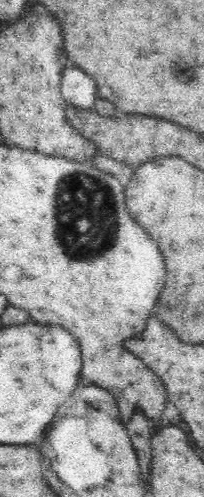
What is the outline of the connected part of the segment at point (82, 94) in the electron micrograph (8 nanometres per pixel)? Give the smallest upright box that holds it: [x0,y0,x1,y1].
[60,66,96,108]

